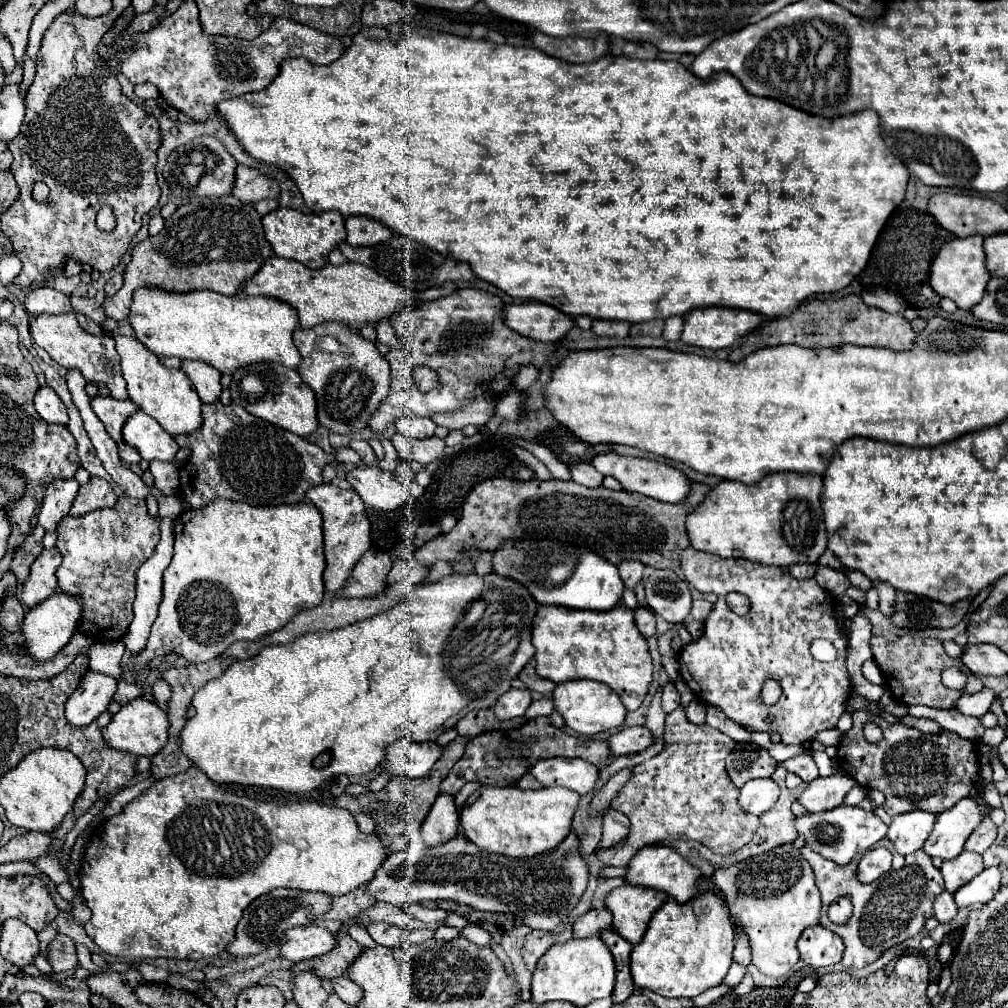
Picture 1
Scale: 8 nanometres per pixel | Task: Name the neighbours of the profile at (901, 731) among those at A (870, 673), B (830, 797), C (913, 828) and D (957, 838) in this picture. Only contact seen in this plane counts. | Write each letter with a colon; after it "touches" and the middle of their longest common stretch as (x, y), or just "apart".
A: apart
B: touches (849, 776)
C: touches (916, 809)
D: touches (954, 805)

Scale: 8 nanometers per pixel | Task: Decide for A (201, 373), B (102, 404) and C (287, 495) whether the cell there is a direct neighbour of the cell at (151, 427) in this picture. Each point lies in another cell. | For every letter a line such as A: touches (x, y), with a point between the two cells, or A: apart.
A: apart
B: touches (125, 422)
C: touches (177, 442)

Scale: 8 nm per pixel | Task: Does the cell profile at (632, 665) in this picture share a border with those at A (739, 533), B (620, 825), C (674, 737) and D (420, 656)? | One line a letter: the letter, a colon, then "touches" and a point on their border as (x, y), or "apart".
A: apart
B: apart
C: apart
D: touches (531, 630)

